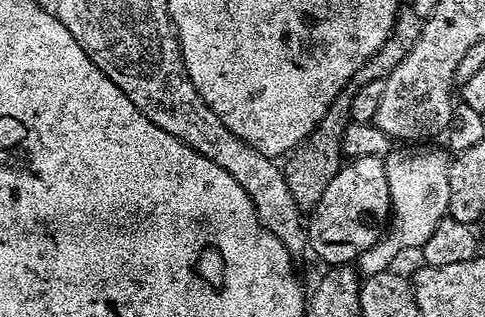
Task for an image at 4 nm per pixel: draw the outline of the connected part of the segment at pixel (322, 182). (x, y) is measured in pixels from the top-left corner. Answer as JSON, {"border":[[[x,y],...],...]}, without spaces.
{"border":[[[346,82],[344,89],[336,94],[332,104],[328,106],[328,113],[324,114],[312,134],[289,153],[283,163],[282,169],[288,191],[295,199],[298,208],[303,212],[313,211],[314,207],[319,204],[320,198],[324,196],[324,190],[328,188],[329,182],[332,182],[332,178],[336,176],[344,163],[342,154],[343,132],[350,123],[352,99],[357,91],[354,84]]]}

